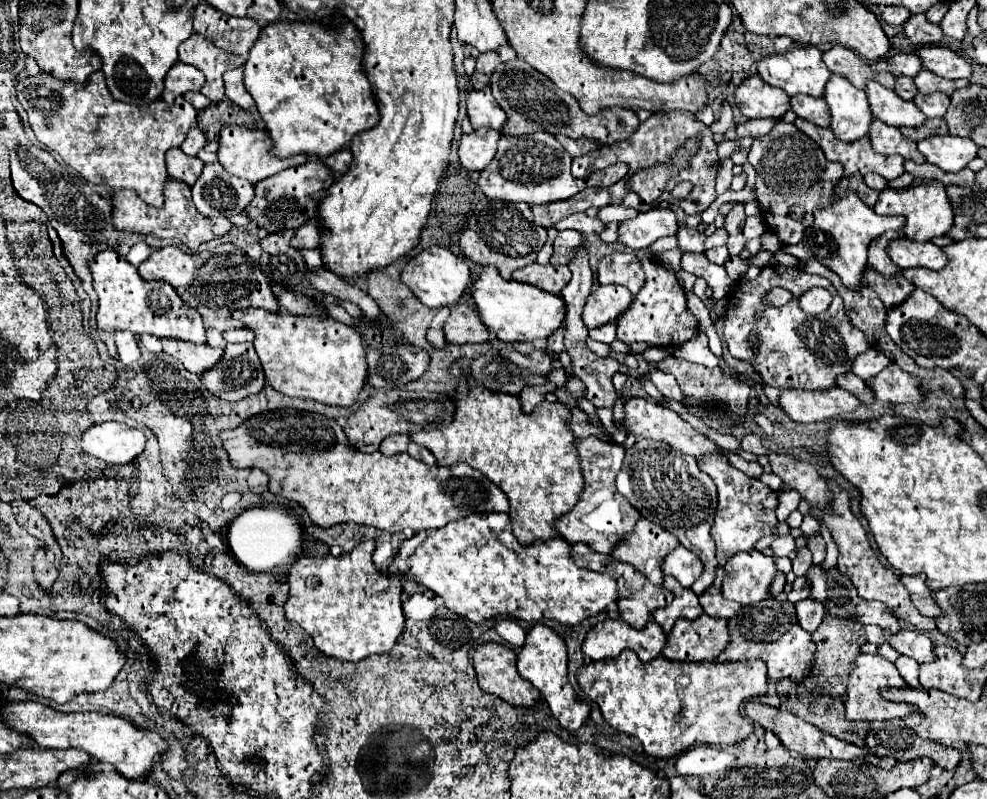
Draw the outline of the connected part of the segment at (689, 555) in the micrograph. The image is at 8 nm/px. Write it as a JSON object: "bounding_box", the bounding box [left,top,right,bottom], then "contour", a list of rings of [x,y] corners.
{"bounding_box":[662,547,702,587],"contour":[[[676,547],[670,555],[664,557],[662,573],[676,577],[682,587],[692,587],[692,583],[702,573],[702,561],[696,553],[688,551],[686,547]]]}

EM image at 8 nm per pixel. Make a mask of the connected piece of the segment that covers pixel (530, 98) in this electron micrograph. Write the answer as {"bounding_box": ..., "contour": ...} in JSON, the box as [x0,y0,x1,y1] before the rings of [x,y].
{"bounding_box":[490,57,638,145],"contour":[[[520,57],[508,63],[500,63],[496,67],[496,73],[490,79],[490,87],[492,87],[494,99],[508,115],[506,125],[500,129],[502,135],[516,137],[524,133],[546,131],[550,135],[566,135],[572,139],[588,137],[588,139],[598,139],[602,145],[612,145],[630,137],[638,127],[636,113],[630,109],[622,109],[622,107],[602,109],[596,115],[586,115],[570,93],[556,89],[556,85],[546,75],[530,67]]]}

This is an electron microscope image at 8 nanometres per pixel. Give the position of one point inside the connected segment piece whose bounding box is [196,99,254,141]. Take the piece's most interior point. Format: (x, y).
(210, 120)

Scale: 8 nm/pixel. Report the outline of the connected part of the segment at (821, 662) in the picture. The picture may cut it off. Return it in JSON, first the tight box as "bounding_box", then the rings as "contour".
{"bounding_box":[778,615,868,747],"contour":[[[826,615],[818,631],[812,633],[812,641],[816,643],[816,653],[812,665],[808,667],[810,671],[804,675],[804,679],[800,683],[794,681],[778,683],[778,697],[782,701],[780,709],[794,713],[796,717],[816,725],[818,729],[842,741],[864,747],[864,735],[868,731],[868,723],[848,721],[844,717],[844,691],[848,683],[848,671],[852,671],[852,663],[860,653],[860,647],[866,643],[864,627],[860,623],[852,623],[852,619],[836,619],[832,615]]]}

